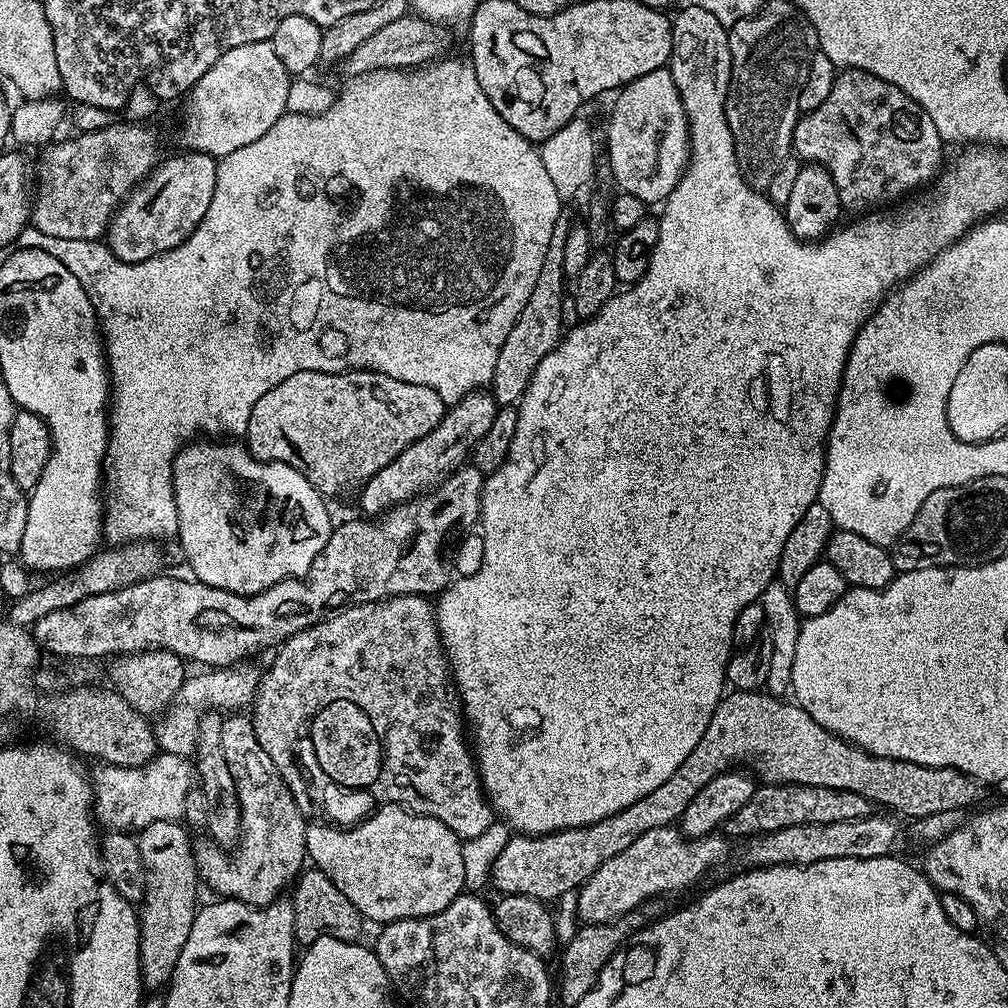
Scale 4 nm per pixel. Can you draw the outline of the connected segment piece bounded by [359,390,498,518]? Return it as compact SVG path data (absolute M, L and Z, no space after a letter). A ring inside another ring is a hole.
M488 390L466 394L457 404L451 405L438 422L438 426L430 430L430 434L406 446L402 454L398 454L396 459L382 466L378 474L364 481L359 489L360 508L364 511L361 513L368 518L379 517L395 504L411 500L413 496L431 489L451 472L455 472L471 457L474 446L480 441L482 434L490 430L490 422L494 422L497 407L496 400Z

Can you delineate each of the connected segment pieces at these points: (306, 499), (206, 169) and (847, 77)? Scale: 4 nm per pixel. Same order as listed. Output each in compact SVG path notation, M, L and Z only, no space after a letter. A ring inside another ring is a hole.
M189 442L181 448L180 453L176 455L175 462L172 463L172 485L174 486L174 502L178 506L178 516L184 516L184 528L208 528L208 540L196 540L196 566L191 569L191 575L196 575L197 572L200 572L200 575L195 579L199 579L202 576L212 576L212 582L210 586L216 587L218 584L224 584L222 590L230 590L234 594L238 594L239 596L253 596L254 594L258 594L262 590L266 590L270 586L274 586L278 582L282 582L283 580L291 580L293 578L303 578L308 575L308 571L310 570L310 566L314 562L314 558L318 558L318 554L322 550L322 546L326 546L326 542L330 538L330 534L332 533L334 527L334 519L332 520L332 516L328 513L328 508L326 505L325 497L320 495L320 491L314 487L314 485L309 482L309 480L303 476L300 472L299 468L295 468L294 466L290 466L289 464L283 464L282 462L274 462L273 460L262 461L257 458L257 456L253 456L251 452L248 451L247 447L243 443L240 442L224 442L228 444L200 444L201 442ZM200 560L212 560L212 564L204 564L204 568L200 568Z
M181 151L181 156L161 159L151 174L133 188L108 224L106 243L117 260L127 264L146 262L174 250L206 218L210 198L214 198L217 157L205 152Z
M857 68L837 71L834 86L830 86L830 94L826 94L826 102L812 112L803 113L792 135L792 152L801 161L821 164L834 180L841 209L848 211L849 208L852 212L858 212L856 214L867 213L867 208L884 204L887 200L899 201L912 194L907 192L923 184L931 185L941 171L940 159L944 156L944 148L945 141L940 139L930 114L926 114L914 98L898 90L898 86Z

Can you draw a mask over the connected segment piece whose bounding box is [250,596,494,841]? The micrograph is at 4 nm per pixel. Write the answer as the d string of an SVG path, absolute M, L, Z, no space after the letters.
M390 596L386 600L376 600L373 604L354 604L339 609L325 616L323 620L319 620L314 626L294 634L275 649L276 657L273 658L268 673L265 671L261 677L256 699L250 705L250 715L254 734L258 738L258 746L262 746L262 750L270 750L270 742L272 742L270 726L276 724L276 714L308 714L312 712L312 708L316 708L316 704L321 704L324 700L332 700L332 696L348 696L348 700L356 700L356 704L364 704L364 708L372 712L372 717L376 720L376 728L379 729L381 735L384 735L384 741L387 743L386 766L383 773L378 774L378 778L371 787L371 791L376 792L377 801L399 804L407 808L409 812L418 812L422 816L438 818L438 822L446 822L446 826L450 826L450 830L454 830L454 834L459 836L461 841L466 841L477 837L487 827L490 827L494 821L494 813L484 794L484 787L480 784L480 772L476 769L474 753L466 739L466 721L462 715L462 708L454 699L454 692L450 687L450 665L448 655L444 652L444 644L440 640L436 613L433 605L428 603L429 601L422 596Z

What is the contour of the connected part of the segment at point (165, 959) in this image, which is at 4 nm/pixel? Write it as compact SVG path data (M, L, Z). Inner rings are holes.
M175 820L152 822L139 829L136 845L144 867L144 898L138 905L140 917L140 983L145 989L160 990L172 979L172 971L178 966L178 954L182 954L182 946L186 946L186 938L190 934L190 926L194 926L194 918L198 911L196 904L196 884L198 873L194 855L194 840L188 837L189 829Z

